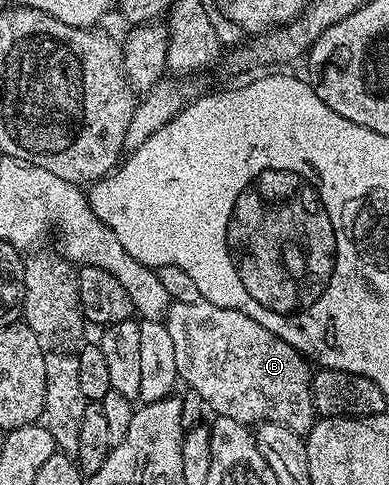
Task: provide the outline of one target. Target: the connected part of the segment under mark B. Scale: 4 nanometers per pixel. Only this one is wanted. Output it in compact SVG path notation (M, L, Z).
M202 299L197 303L172 301L165 324L173 338L173 351L177 354L179 381L197 391L212 414L237 419L248 427L265 421L281 423L281 427L289 427L289 431L300 435L315 426L317 414L311 398L312 366L303 354L289 347L285 339L277 339L273 331L265 331L265 327L241 311L217 307Z

